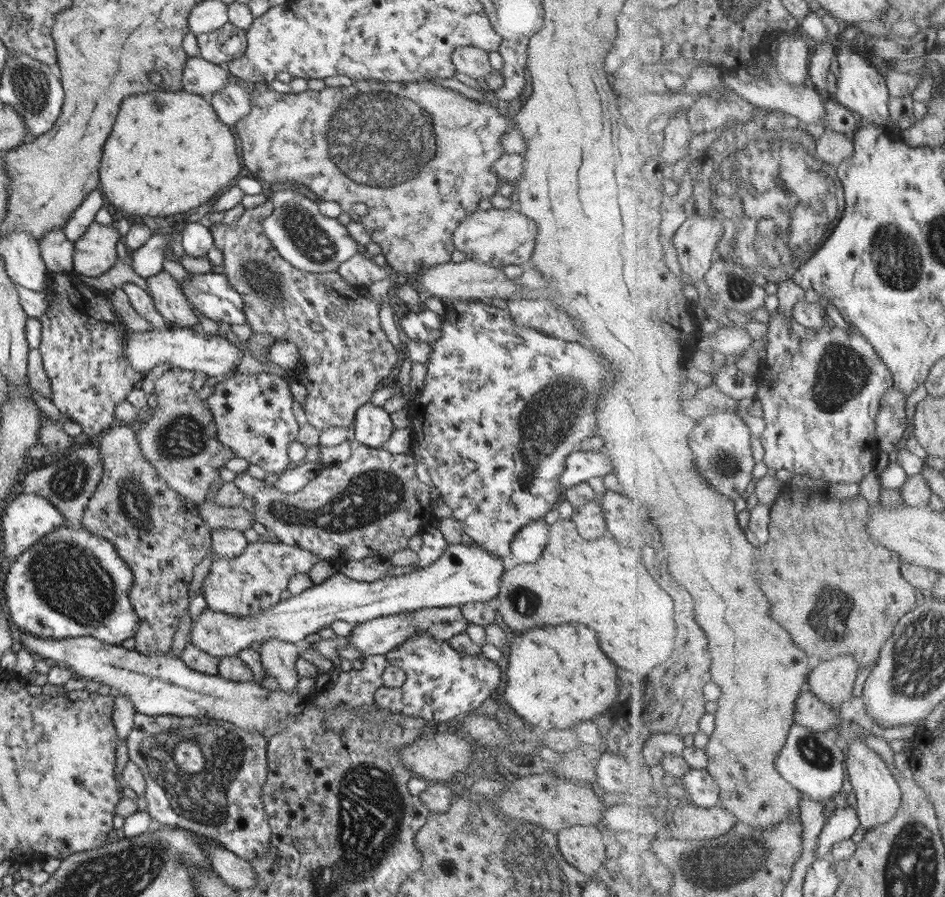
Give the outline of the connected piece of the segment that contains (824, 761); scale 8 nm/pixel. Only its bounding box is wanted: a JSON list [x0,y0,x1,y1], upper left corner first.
[775,723,846,802]

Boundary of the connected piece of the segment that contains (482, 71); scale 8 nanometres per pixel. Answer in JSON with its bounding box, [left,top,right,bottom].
[451,46,491,79]

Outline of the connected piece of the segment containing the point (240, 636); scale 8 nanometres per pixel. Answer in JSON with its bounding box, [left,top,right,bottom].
[189,544,504,657]

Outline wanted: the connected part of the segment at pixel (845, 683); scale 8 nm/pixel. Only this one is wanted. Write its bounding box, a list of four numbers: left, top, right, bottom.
[808,653,861,710]

